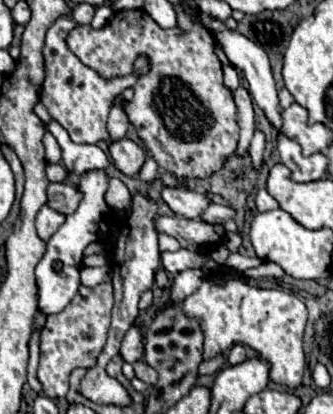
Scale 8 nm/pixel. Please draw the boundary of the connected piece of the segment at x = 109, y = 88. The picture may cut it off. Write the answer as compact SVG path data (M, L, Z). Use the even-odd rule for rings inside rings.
M59 17L53 26L47 30L47 44L43 48L45 56L45 82L41 88L41 102L49 110L49 114L69 132L73 142L79 144L97 144L99 140L109 140L107 132L107 116L113 100L129 86L135 84L135 76L125 78L113 78L105 80L93 68L81 64L81 60L69 50L65 36L75 28L77 24L69 17Z

